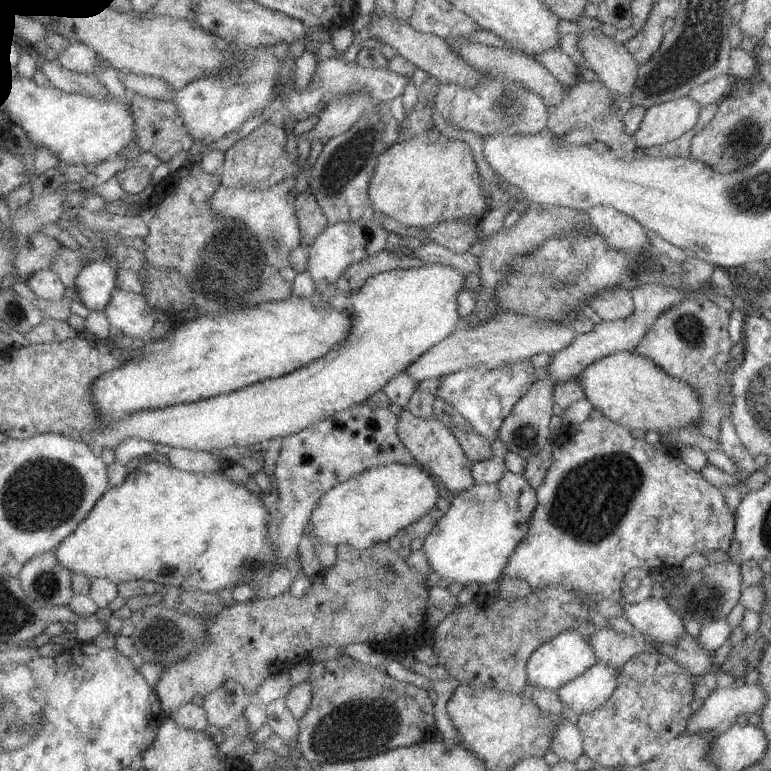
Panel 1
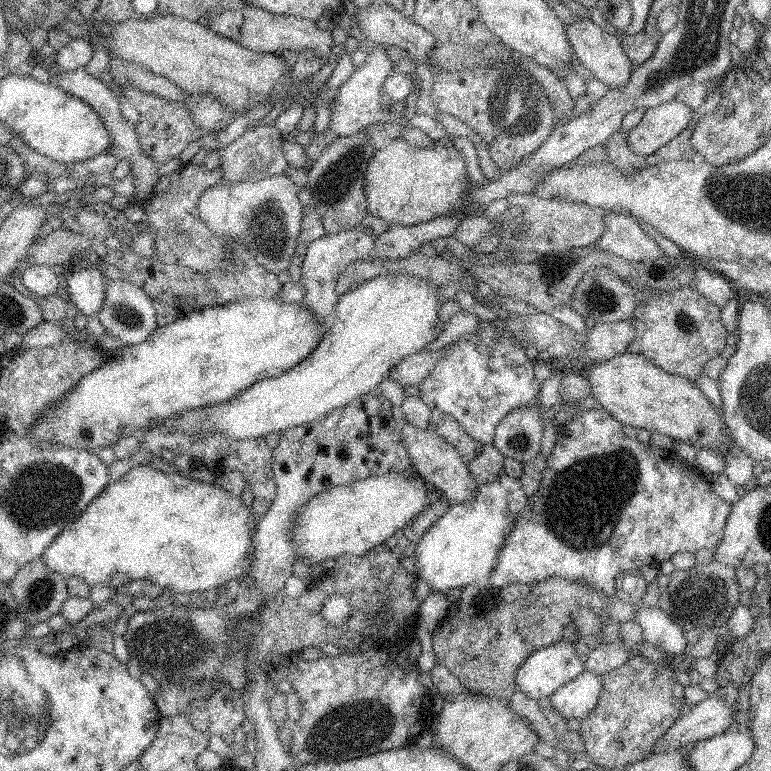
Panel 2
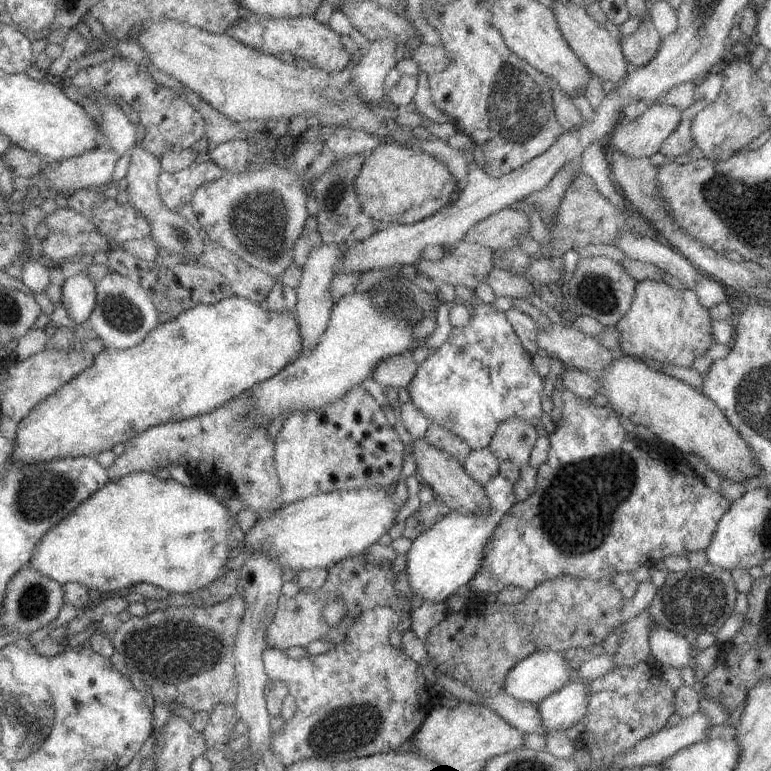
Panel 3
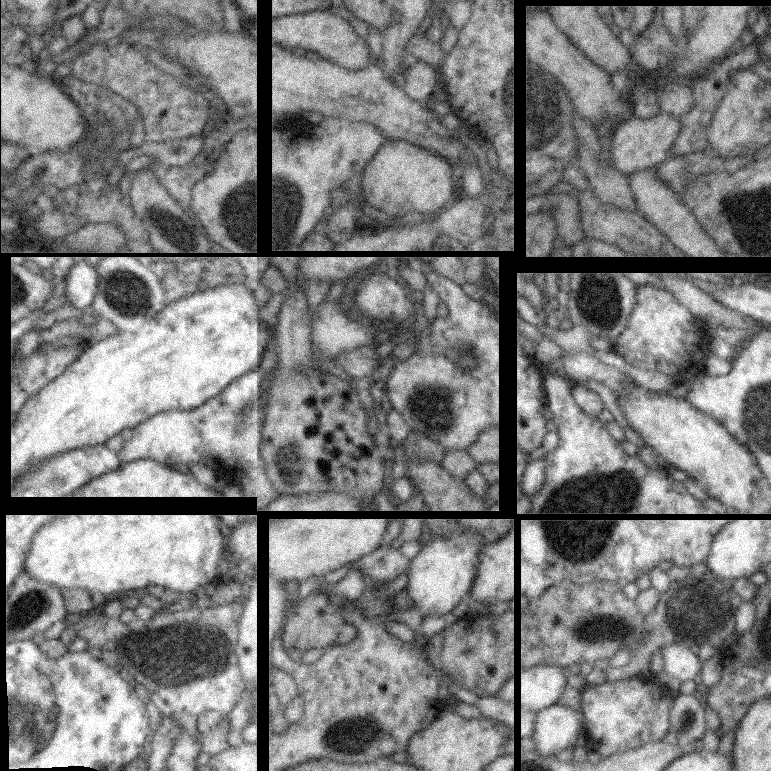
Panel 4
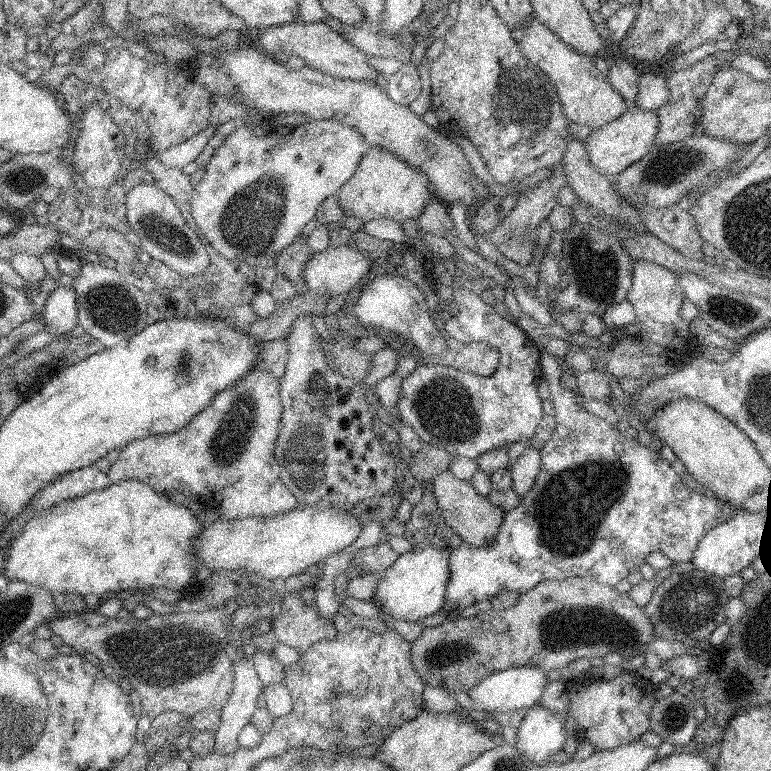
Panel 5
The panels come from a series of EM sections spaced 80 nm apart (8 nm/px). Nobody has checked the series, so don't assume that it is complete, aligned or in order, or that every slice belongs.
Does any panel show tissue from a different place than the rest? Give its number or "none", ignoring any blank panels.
none

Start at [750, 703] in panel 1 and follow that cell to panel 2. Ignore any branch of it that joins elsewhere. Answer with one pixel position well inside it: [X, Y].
[713, 716]

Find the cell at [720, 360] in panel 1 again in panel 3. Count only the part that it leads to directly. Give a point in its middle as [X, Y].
[670, 327]

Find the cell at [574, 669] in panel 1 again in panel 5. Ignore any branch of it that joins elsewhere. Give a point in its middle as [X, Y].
[520, 688]

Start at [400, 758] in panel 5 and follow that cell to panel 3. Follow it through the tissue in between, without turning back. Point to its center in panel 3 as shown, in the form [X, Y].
[462, 739]

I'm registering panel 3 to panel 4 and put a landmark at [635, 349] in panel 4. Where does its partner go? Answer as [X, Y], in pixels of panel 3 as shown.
[633, 333]

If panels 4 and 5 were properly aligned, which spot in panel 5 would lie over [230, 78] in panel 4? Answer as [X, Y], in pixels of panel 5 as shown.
[229, 83]

